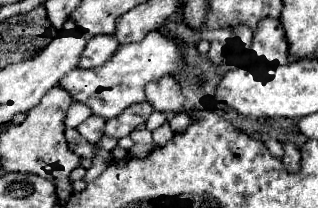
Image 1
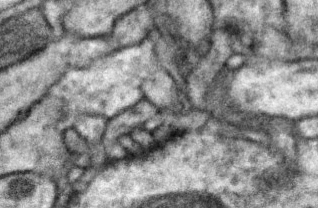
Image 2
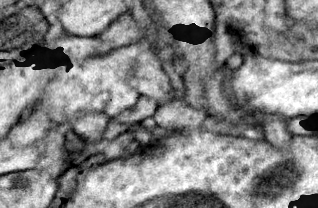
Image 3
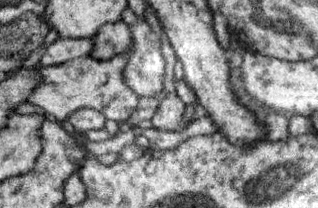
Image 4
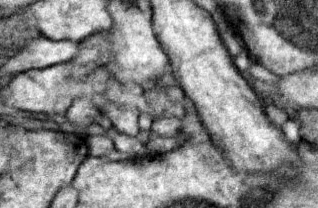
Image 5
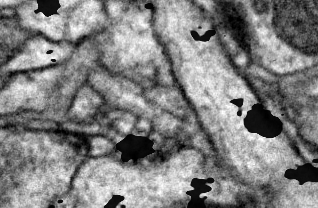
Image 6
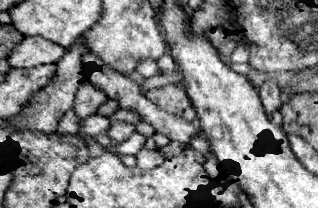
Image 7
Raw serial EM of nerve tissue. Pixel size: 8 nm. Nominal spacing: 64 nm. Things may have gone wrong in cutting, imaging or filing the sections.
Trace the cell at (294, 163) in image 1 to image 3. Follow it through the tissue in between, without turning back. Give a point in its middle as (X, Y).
(277, 134)

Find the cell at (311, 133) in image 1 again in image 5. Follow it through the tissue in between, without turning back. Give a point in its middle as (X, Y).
(293, 133)

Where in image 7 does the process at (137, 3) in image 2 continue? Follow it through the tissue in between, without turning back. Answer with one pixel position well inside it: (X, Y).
(61, 15)

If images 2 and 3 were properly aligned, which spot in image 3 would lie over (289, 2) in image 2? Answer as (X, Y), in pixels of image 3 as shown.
(288, 6)

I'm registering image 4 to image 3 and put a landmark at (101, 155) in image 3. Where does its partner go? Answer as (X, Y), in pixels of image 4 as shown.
(105, 156)

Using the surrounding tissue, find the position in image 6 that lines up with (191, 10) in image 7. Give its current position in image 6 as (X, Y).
(196, 10)

